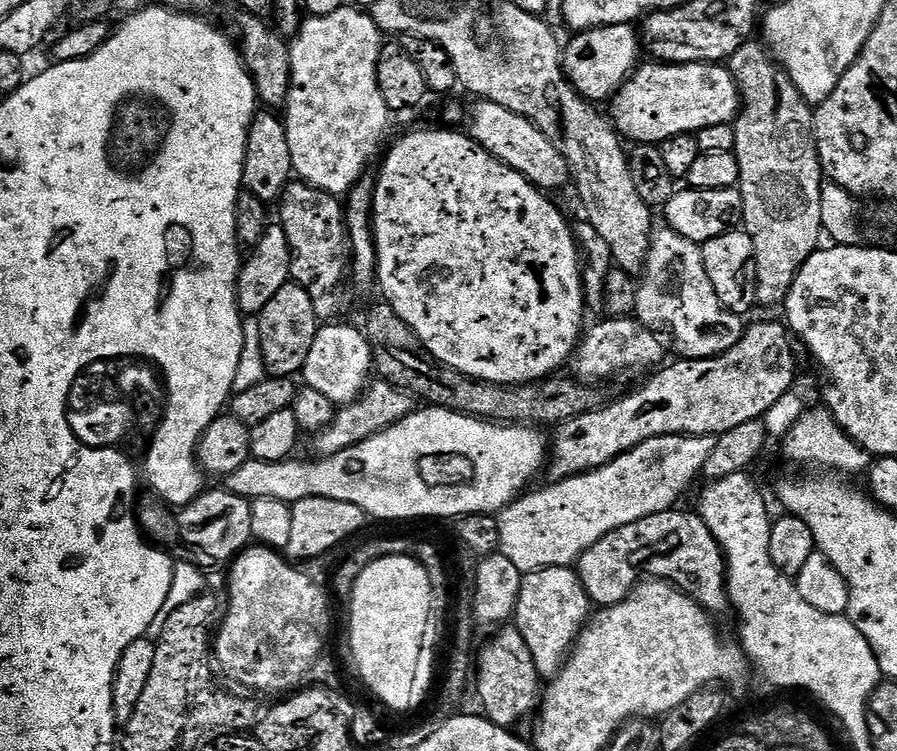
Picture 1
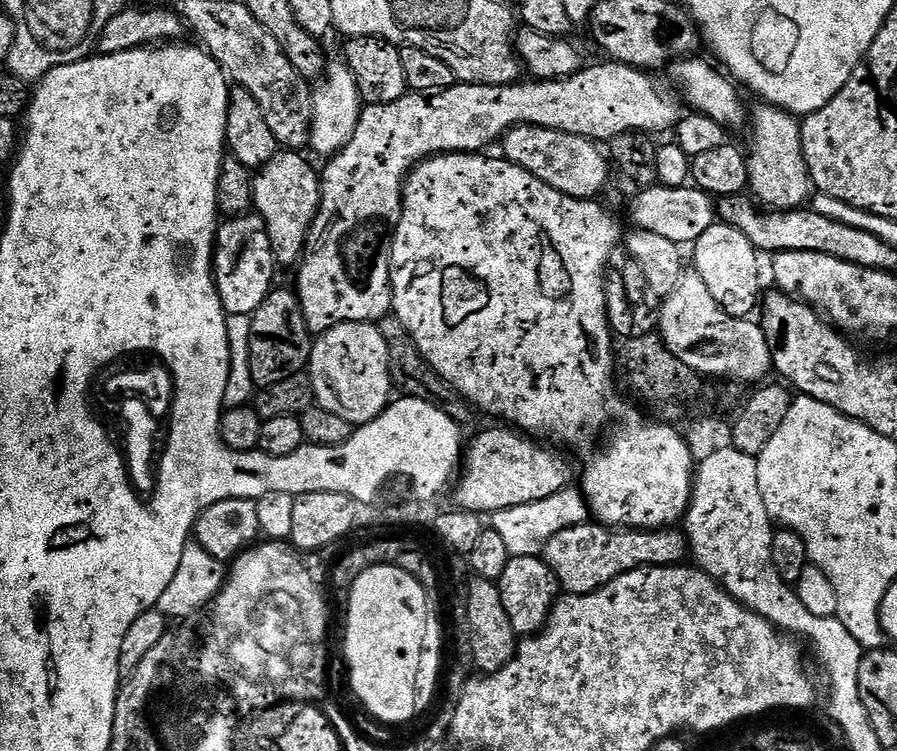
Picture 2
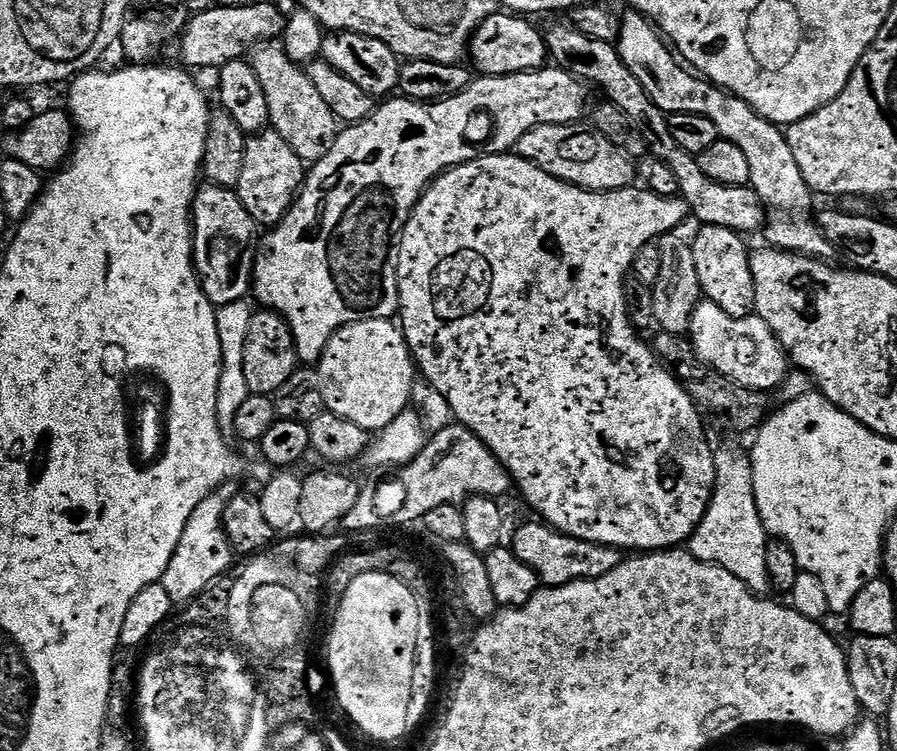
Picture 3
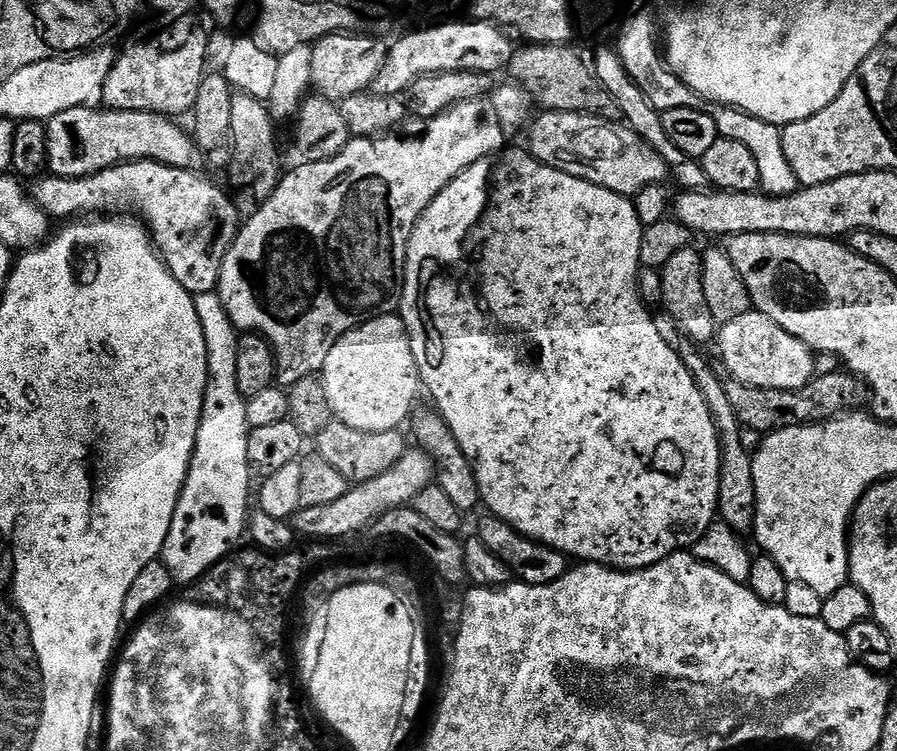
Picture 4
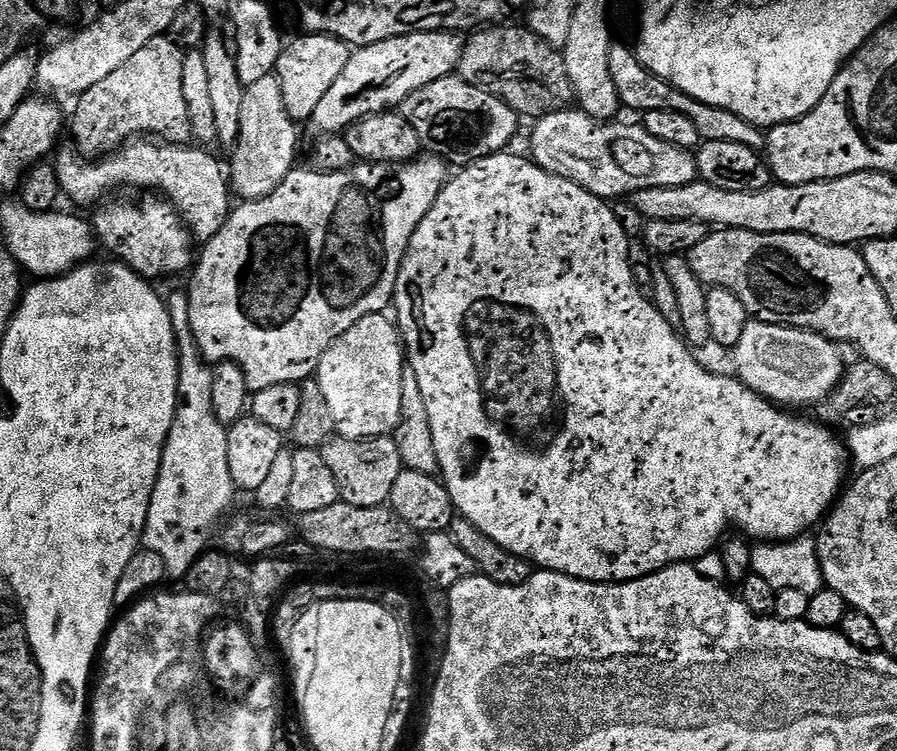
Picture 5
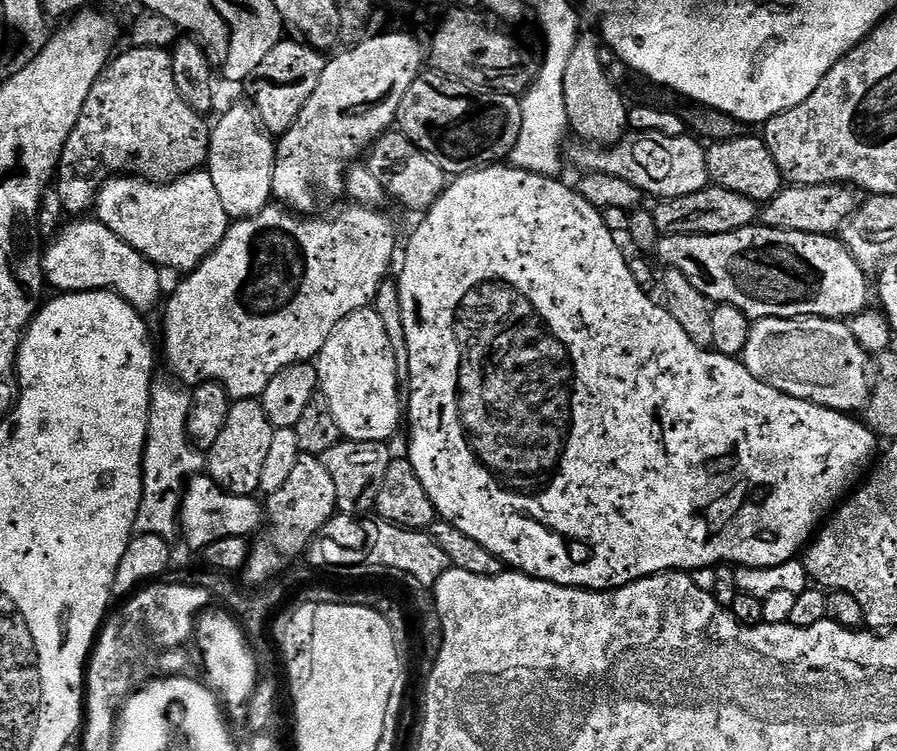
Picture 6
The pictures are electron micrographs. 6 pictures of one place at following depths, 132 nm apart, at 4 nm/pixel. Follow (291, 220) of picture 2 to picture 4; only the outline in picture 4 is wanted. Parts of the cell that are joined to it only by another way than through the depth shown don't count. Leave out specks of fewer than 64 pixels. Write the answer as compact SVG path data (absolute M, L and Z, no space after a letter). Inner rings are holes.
M236 94L231 97L228 105L228 117L230 118L230 130L232 131L232 154L230 157L230 173L232 172L232 180L240 188L249 188L254 195L257 196L257 201L263 202L267 200L269 194L275 190L276 185L280 183L280 177L282 175L282 167L280 168L280 156L276 153L276 136L272 130L274 127L274 121L271 117L269 109L266 107L265 101L255 100L252 96L245 96L243 94Z

